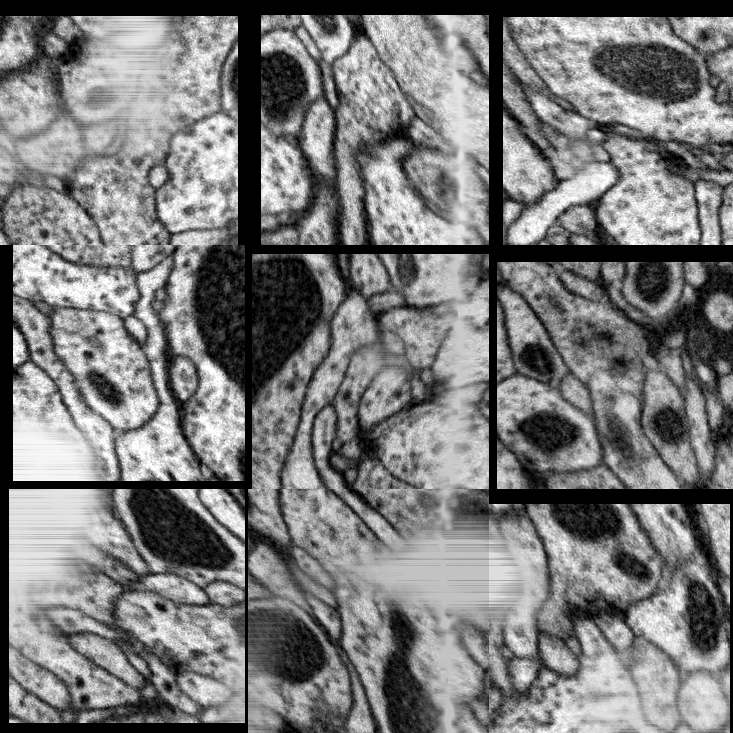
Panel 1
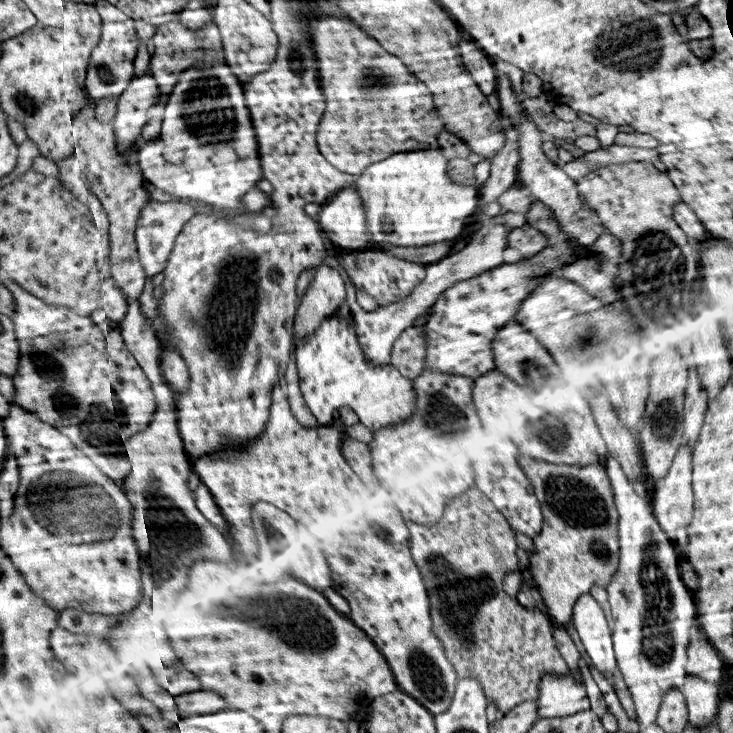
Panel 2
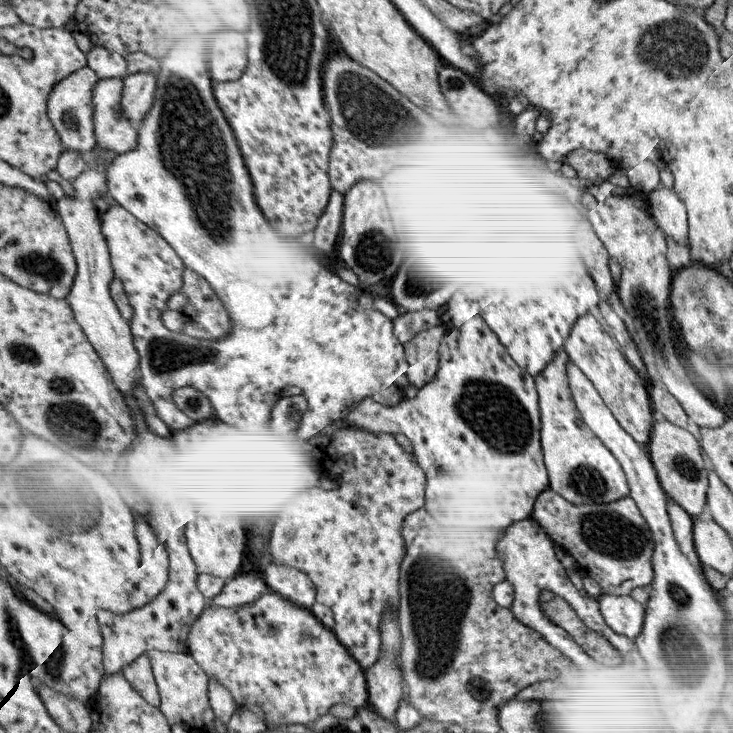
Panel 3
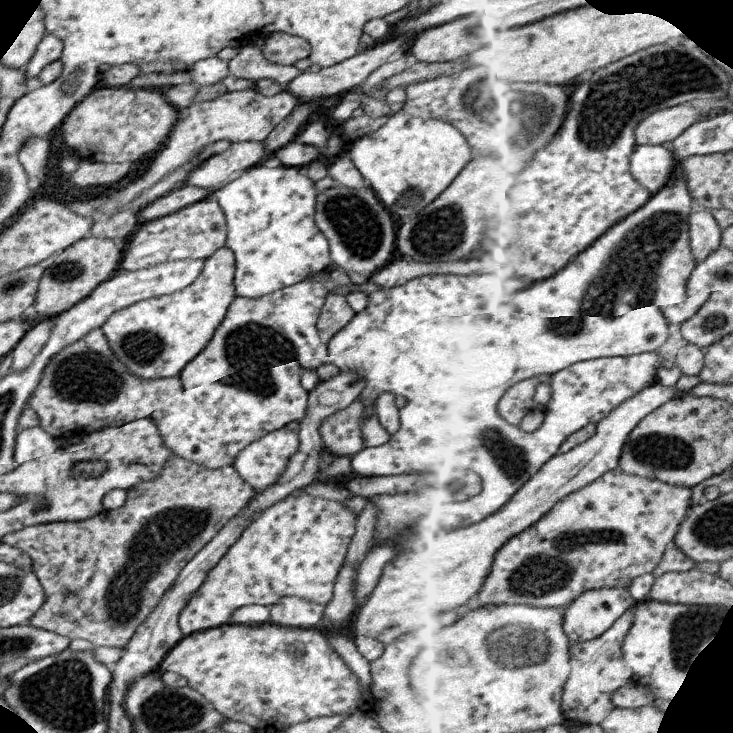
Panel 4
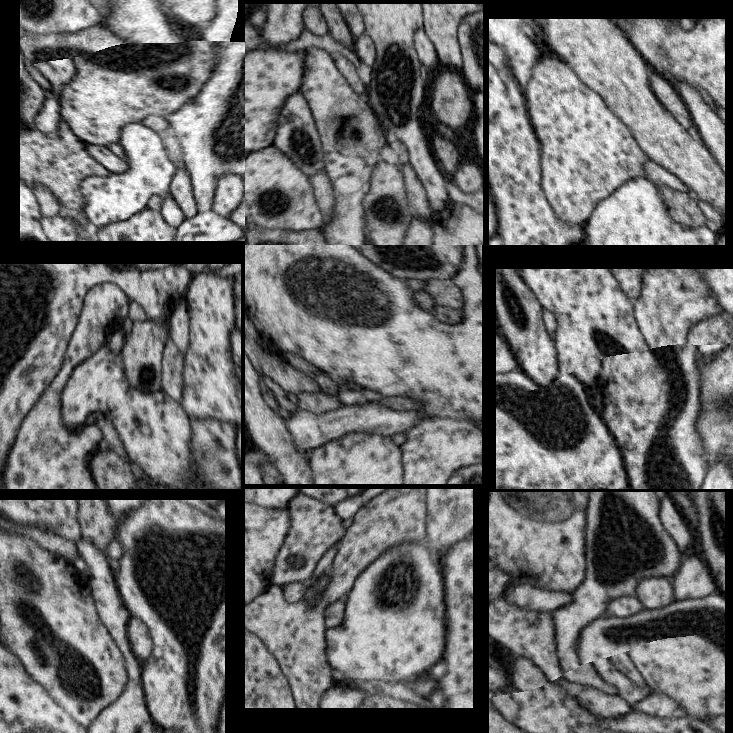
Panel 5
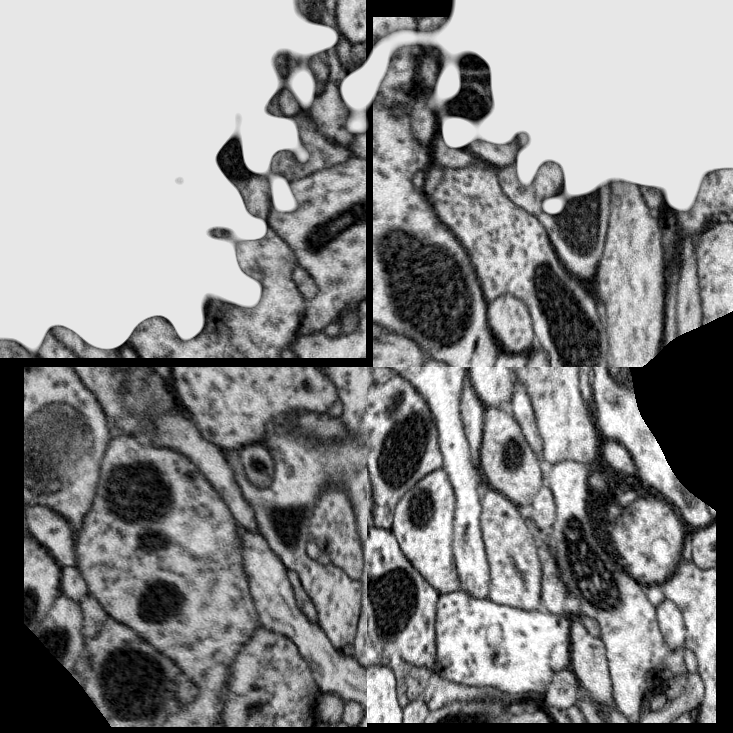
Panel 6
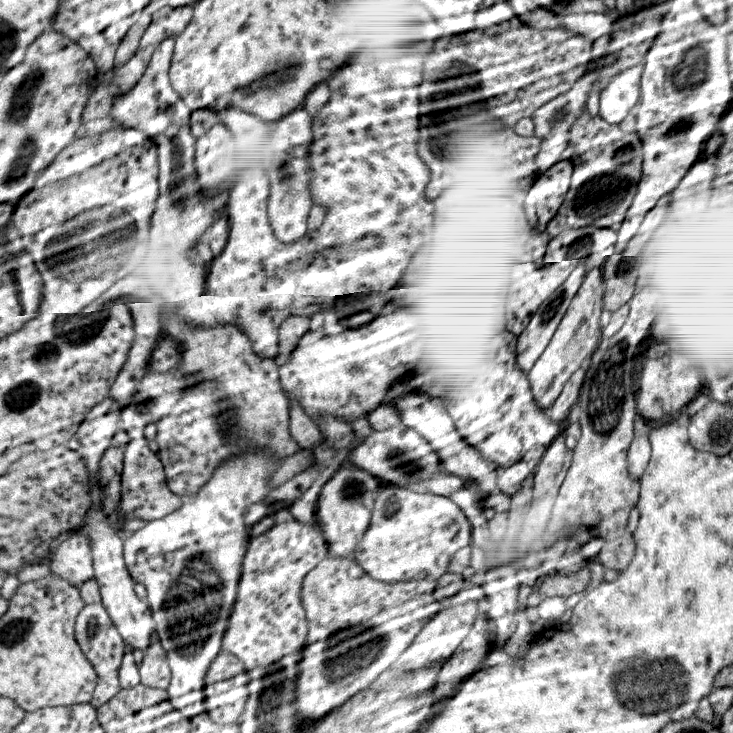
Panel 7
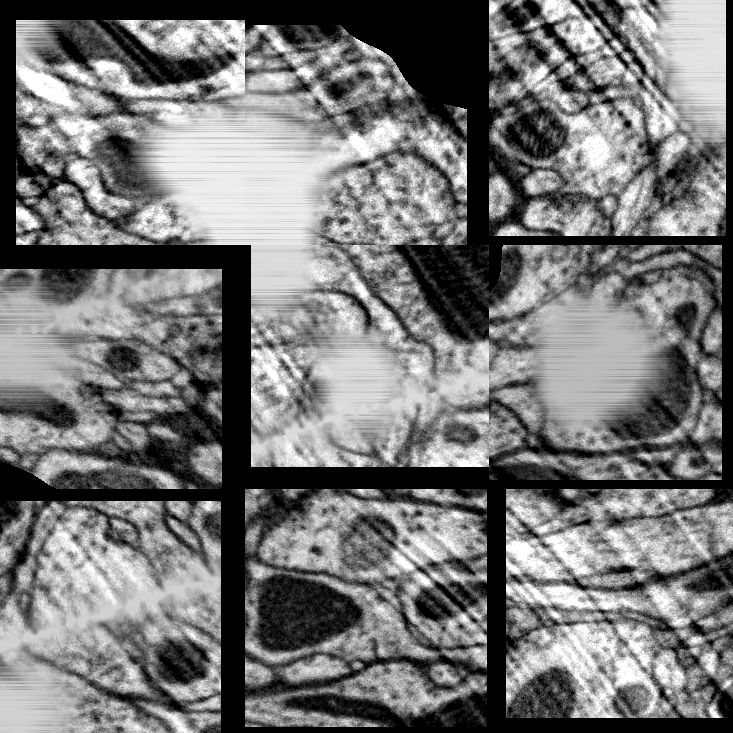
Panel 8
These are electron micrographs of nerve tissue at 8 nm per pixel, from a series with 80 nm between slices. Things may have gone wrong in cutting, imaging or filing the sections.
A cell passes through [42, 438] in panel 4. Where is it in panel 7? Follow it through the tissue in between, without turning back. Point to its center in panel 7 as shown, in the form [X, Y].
[618, 98]

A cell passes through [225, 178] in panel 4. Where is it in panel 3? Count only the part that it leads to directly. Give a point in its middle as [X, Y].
[593, 251]

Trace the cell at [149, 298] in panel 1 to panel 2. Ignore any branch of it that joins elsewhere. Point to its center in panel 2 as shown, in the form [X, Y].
[174, 531]

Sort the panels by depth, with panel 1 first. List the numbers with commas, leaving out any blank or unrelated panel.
1, 8, 5, 2, 7, 6, 3, 4

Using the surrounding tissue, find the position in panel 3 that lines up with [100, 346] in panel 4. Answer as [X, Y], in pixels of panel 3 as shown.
[625, 508]

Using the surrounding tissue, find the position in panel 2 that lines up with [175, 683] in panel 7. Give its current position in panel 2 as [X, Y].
[190, 35]

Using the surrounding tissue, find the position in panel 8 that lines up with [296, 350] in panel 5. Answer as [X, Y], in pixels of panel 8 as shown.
[713, 164]

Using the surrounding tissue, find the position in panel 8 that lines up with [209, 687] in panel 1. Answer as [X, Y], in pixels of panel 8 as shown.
[612, 301]

